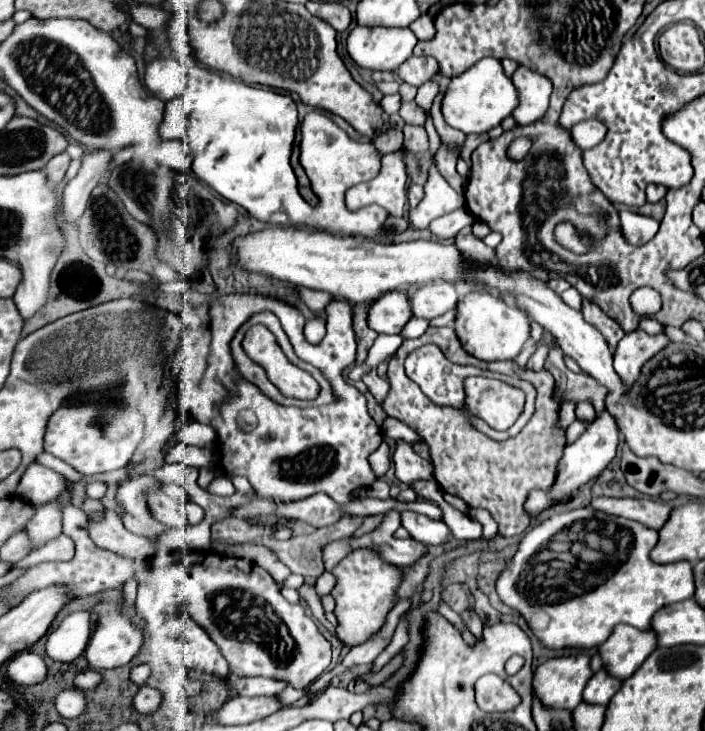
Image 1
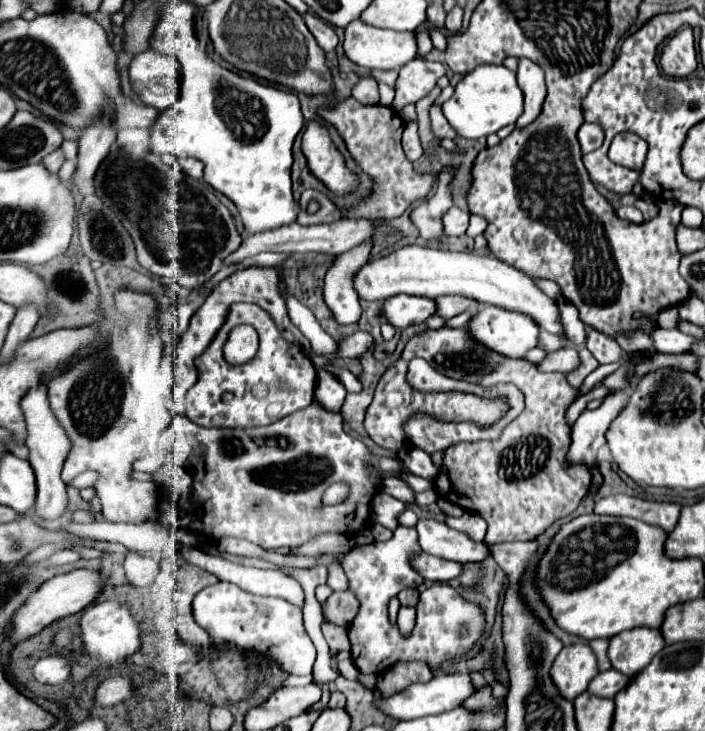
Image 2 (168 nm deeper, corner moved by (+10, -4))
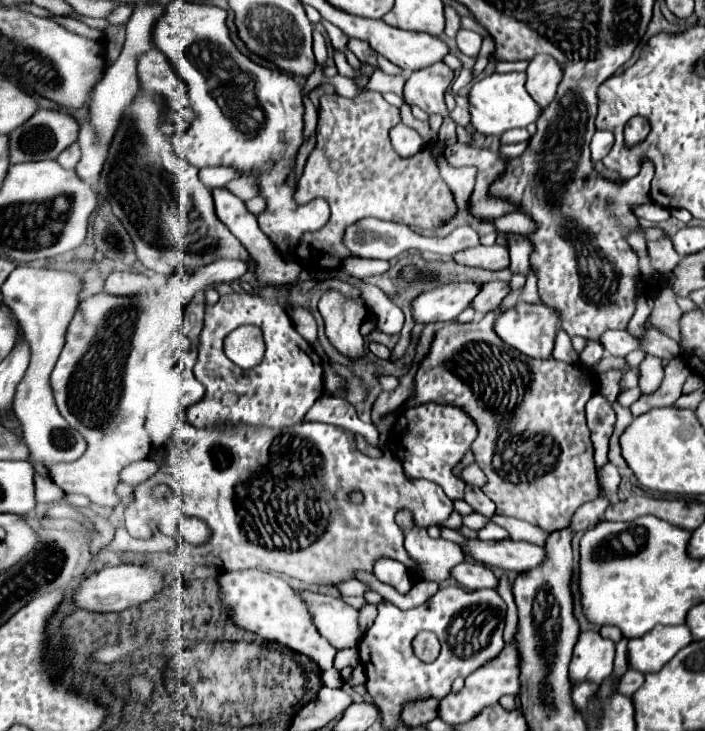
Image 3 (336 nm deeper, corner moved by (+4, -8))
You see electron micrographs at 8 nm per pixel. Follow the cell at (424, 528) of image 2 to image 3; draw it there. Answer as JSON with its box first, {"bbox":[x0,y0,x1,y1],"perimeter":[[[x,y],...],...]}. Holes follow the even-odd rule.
{"bbox":[462,540,546,572],"perimeter":[[[468,540],[462,546],[464,554],[470,554],[476,562],[500,566],[502,570],[526,572],[546,562],[546,550],[542,546],[530,542],[514,542],[514,540],[496,540],[496,542],[482,542],[482,540]]]}

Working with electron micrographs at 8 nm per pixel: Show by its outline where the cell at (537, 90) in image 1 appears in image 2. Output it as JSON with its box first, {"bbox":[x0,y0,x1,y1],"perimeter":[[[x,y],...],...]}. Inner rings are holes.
{"bbox":[516,58,546,128],"perimeter":[[[520,58],[518,70],[516,70],[516,80],[518,80],[518,86],[524,94],[524,112],[516,120],[516,128],[524,128],[524,126],[532,124],[542,110],[542,102],[546,98],[544,72],[532,60]]]}

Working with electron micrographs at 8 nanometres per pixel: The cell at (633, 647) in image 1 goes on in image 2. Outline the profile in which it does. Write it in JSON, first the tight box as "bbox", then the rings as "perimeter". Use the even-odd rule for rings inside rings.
{"bbox":[608,628,664,676],"perimeter":[[[634,628],[632,632],[620,632],[620,636],[610,640],[608,658],[614,670],[624,672],[624,676],[636,676],[662,648],[664,638],[660,630]]]}

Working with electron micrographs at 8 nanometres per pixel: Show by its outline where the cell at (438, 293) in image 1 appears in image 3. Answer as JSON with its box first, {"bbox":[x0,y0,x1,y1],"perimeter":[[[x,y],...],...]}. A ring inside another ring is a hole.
{"bbox":[472,280,510,316],"perimeter":[[[494,280],[494,282],[486,282],[480,290],[480,294],[472,300],[472,308],[482,316],[482,314],[488,314],[488,312],[496,312],[498,306],[502,304],[502,300],[510,294],[510,282],[500,282],[500,280]]]}

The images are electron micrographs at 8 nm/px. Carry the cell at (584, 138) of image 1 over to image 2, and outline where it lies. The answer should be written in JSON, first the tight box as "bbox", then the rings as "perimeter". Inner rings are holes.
{"bbox":[578,122,604,154],"perimeter":[[[584,122],[578,130],[578,142],[580,142],[582,154],[588,154],[588,152],[600,148],[600,144],[604,142],[604,130],[598,124]]]}

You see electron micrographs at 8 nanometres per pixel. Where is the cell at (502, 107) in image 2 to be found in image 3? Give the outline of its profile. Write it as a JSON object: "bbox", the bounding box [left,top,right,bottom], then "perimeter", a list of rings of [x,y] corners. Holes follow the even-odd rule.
{"bbox":[470,72,542,136],"perimeter":[[[494,72],[492,76],[478,80],[470,90],[470,116],[474,130],[482,134],[500,136],[506,130],[526,128],[528,124],[536,122],[542,108],[538,108],[538,104],[530,98],[524,84],[526,84],[526,72],[508,72],[508,74]]]}

